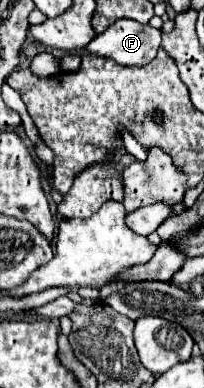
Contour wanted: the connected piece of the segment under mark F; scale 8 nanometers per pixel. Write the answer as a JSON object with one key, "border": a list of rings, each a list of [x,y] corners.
{"border":[[[117,19],[107,31],[95,35],[83,51],[89,55],[99,55],[115,59],[121,65],[145,65],[149,63],[161,45],[161,31],[135,23],[133,19]]]}

